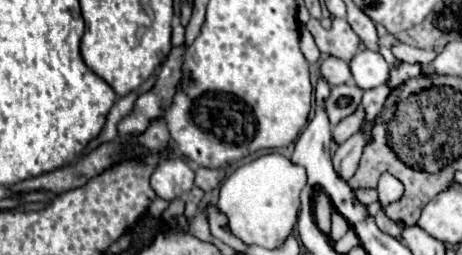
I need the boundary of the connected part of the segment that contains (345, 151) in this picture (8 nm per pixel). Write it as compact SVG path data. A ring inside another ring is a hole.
M356 133L346 143L342 143L338 147L338 151L334 153L334 157L332 157L334 169L342 179L348 181L356 173L364 145L366 145L366 139L362 137L362 133Z

